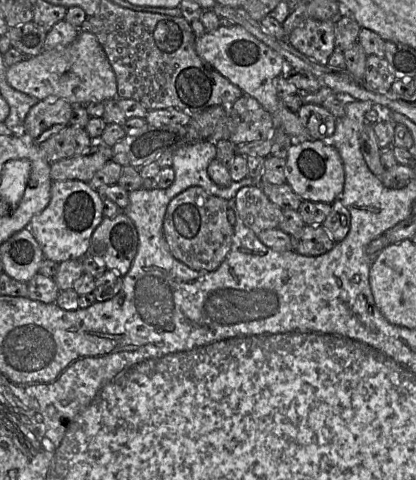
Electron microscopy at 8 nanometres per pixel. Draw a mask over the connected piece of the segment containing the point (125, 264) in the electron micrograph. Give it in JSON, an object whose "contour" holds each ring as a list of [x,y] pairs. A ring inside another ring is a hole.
{"contour":[[[124,213],[104,217],[94,230],[88,254],[98,258],[109,271],[124,276],[138,249],[138,233],[133,221]]]}

